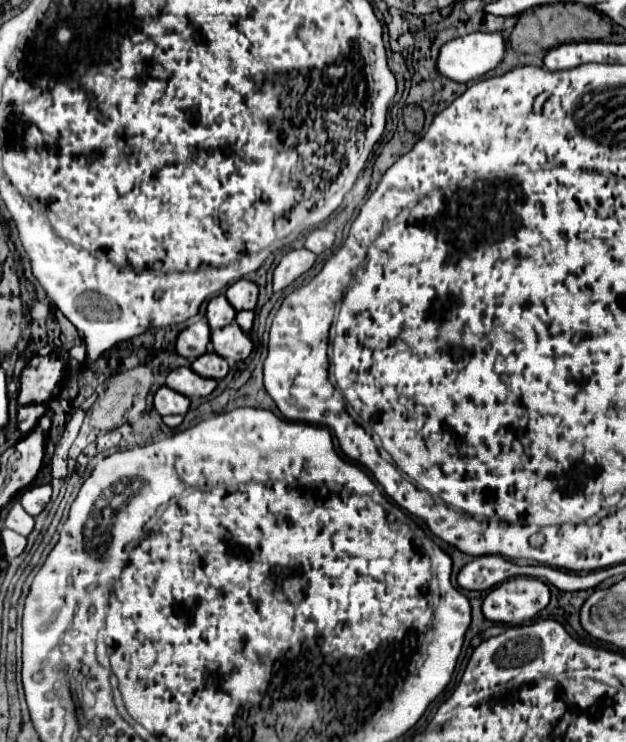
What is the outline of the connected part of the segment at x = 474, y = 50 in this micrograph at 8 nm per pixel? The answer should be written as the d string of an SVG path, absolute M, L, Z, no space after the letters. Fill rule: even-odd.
M472 32L472 34L458 36L458 38L446 42L438 52L436 68L438 68L440 76L444 76L444 78L448 78L452 82L458 82L458 84L466 84L466 82L482 78L488 72L492 72L494 68L498 68L500 62L504 60L506 48L508 46L506 46L506 38L502 36L502 32ZM448 62L452 64L450 70L448 70Z

